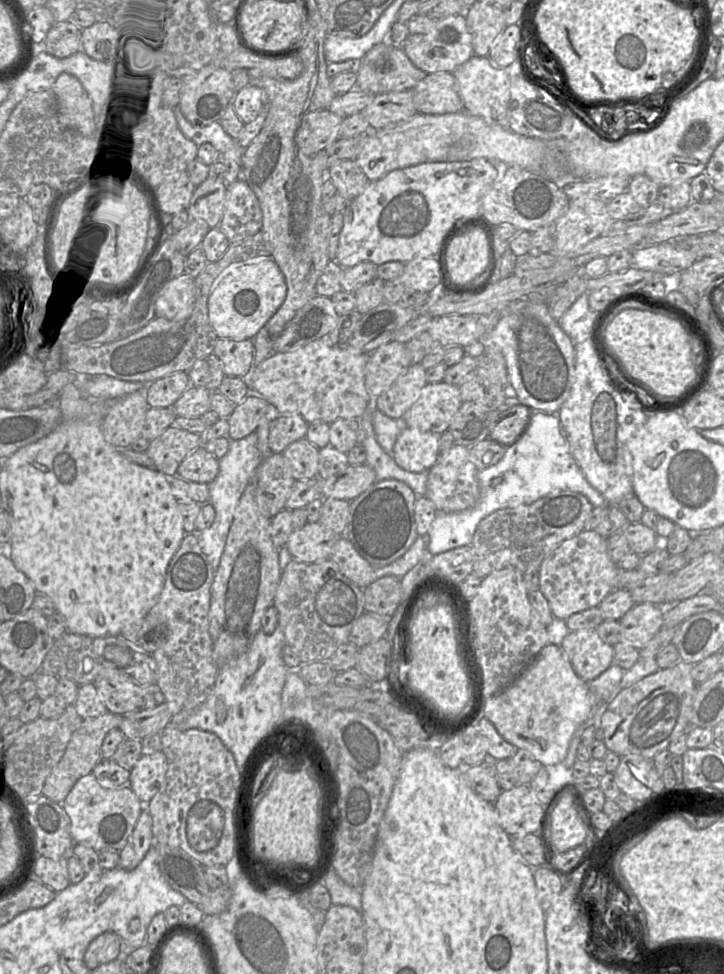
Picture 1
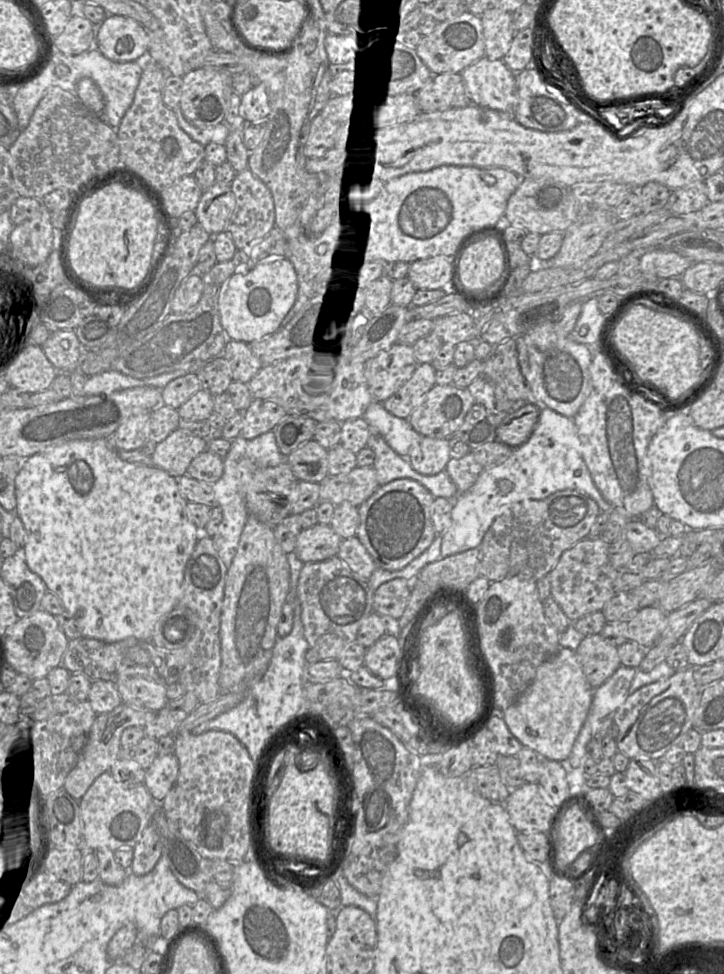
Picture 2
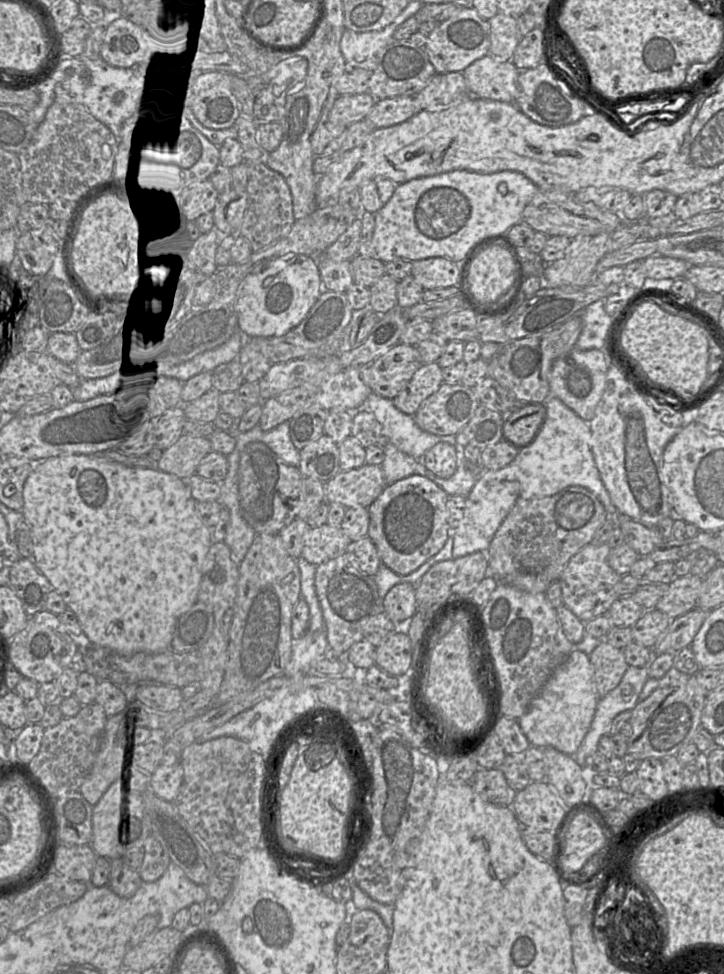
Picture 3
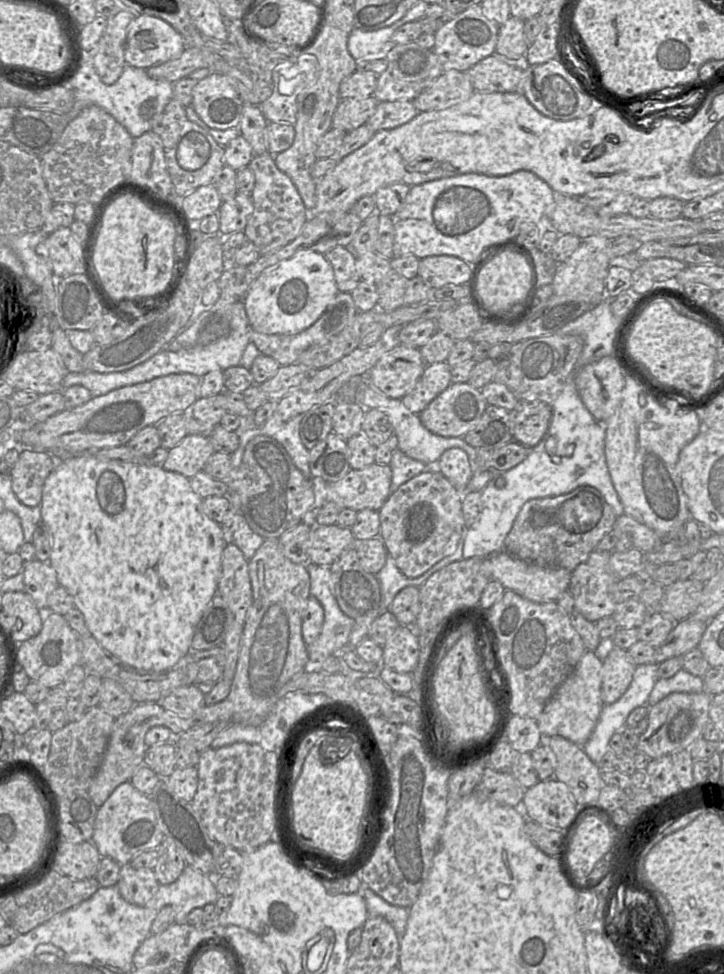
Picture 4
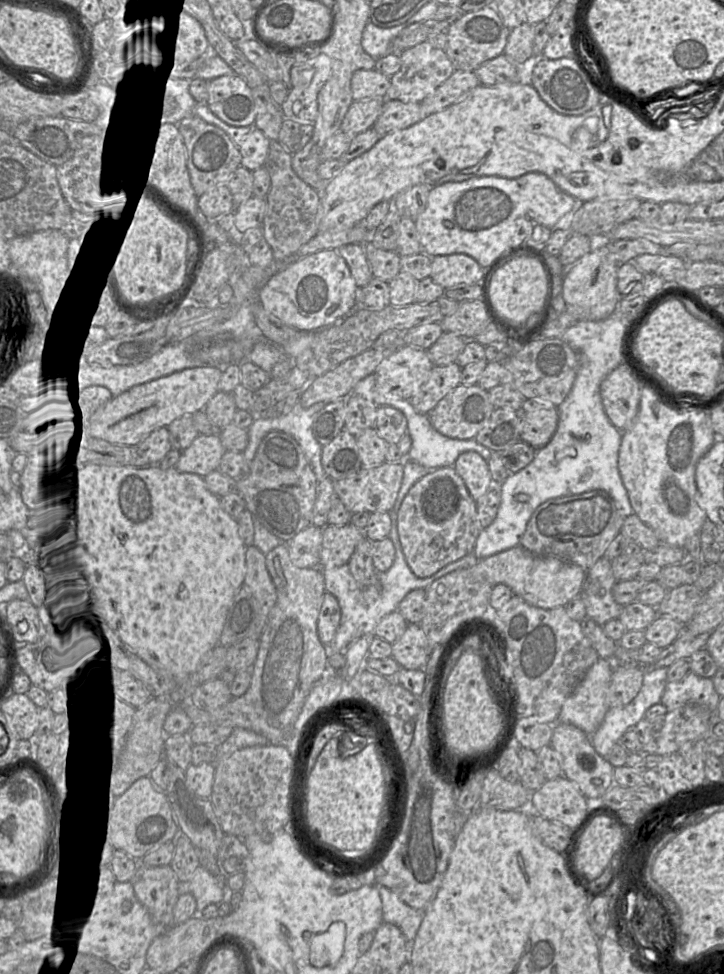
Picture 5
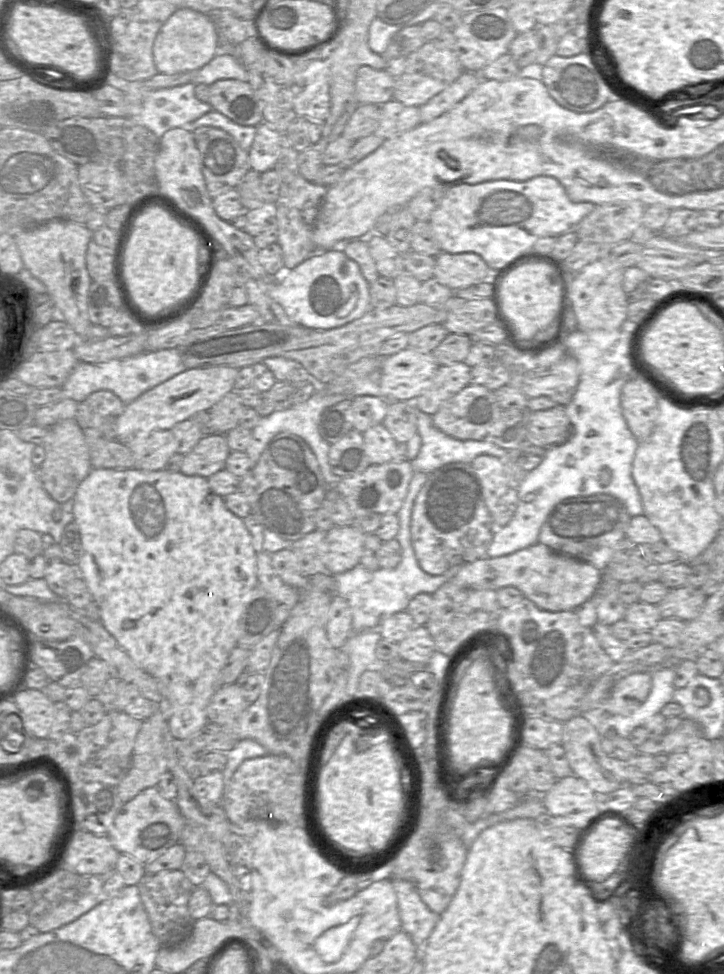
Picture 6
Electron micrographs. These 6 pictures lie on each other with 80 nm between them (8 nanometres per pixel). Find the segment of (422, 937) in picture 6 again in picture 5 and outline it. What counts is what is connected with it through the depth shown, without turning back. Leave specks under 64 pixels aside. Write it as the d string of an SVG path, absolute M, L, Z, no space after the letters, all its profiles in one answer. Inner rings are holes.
M376 886L382 901L383 920L397 926L409 943L412 943L423 920L423 911L405 904L391 890Z

